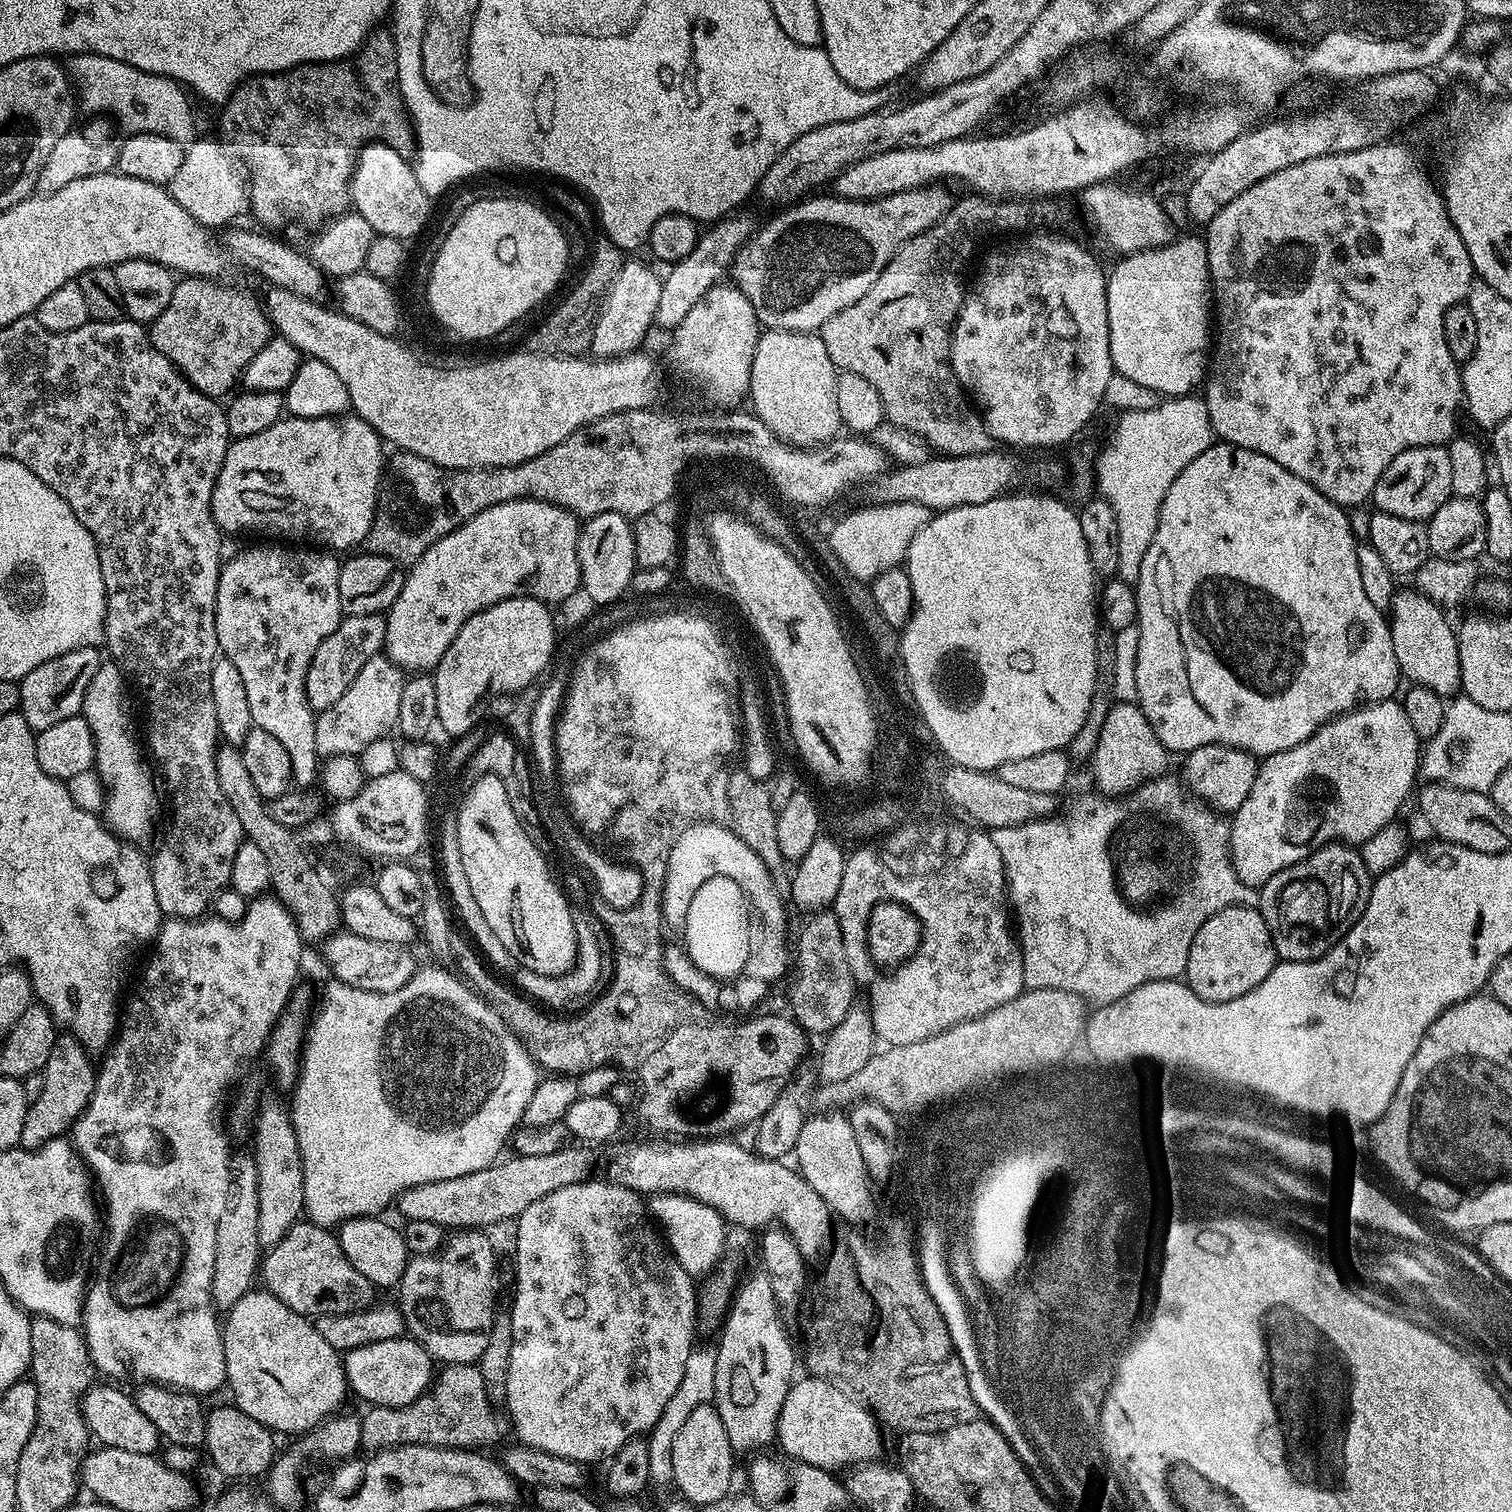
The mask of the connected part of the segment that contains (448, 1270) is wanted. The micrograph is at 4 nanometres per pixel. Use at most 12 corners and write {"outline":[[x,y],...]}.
{"outline":[[456,1230],[398,1285],[407,1335],[441,1365],[476,1364],[496,1252]]}

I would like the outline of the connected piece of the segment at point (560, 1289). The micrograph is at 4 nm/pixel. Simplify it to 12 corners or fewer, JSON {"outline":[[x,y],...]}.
{"outline":[[562,1186],[515,1221],[506,1415],[607,1462],[698,1325],[645,1197]]}

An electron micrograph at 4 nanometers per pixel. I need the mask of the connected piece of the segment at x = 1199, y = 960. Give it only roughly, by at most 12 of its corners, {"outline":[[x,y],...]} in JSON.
{"outline":[[1259,907],[1202,923],[1184,976],[1217,1004],[1254,990],[1277,962]]}

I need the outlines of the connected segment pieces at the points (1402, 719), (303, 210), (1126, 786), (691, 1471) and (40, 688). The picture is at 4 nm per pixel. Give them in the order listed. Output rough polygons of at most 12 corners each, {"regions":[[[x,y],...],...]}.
{"regions":[[[1403,703],[1263,757],[1231,817],[1247,885],[1363,846],[1417,787]],[[391,31],[223,105],[268,230],[350,208],[361,150],[415,153]],[[1116,702],[1092,751],[1092,780],[1120,798],[1169,771],[1139,704]],[[711,1403],[674,1438],[675,1487],[692,1505],[733,1491],[734,1453]],[[75,648],[19,681],[33,732],[83,713],[102,663]]]}

